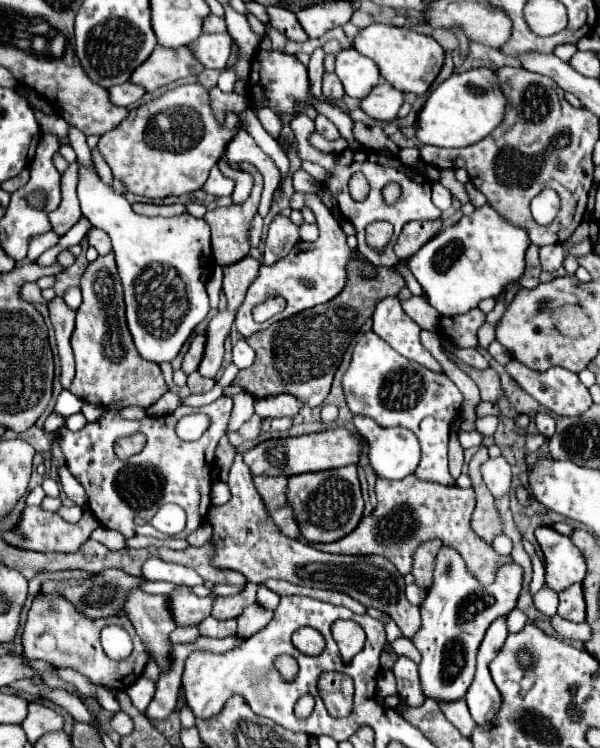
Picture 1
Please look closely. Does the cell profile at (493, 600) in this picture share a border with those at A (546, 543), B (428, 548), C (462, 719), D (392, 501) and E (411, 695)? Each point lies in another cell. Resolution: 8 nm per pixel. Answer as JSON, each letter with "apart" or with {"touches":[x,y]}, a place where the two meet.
{"A":"apart","B":{"touches":[432,567]},"C":{"touches":[450,700]},"D":{"touches":[470,570]},"E":{"touches":[420,682]}}

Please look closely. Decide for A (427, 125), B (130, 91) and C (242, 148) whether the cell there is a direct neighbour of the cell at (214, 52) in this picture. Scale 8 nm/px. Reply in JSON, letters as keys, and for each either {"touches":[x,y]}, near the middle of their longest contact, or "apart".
{"A":"apart","B":"apart","C":"apart"}

